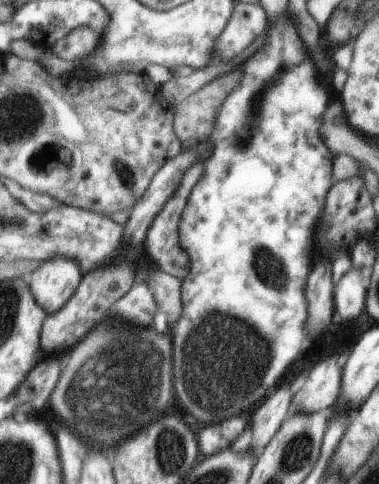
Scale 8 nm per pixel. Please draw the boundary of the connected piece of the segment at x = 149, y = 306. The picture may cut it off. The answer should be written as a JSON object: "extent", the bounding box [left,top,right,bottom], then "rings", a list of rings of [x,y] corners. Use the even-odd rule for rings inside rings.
{"extent":[114,277,156,325],"rings":[[[136,277],[132,289],[114,303],[114,315],[142,325],[150,325],[154,313],[156,313],[154,295],[150,293],[142,277]]]}

